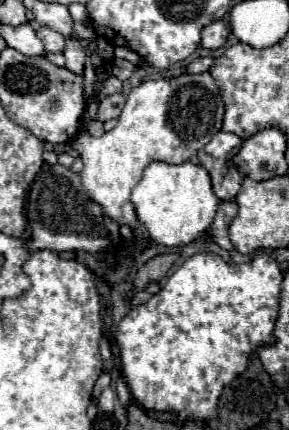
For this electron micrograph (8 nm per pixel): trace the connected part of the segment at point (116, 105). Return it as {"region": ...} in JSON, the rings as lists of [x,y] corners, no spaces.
{"region":[[[120,93],[110,95],[110,97],[106,97],[106,99],[100,103],[96,119],[98,119],[98,121],[110,121],[110,119],[116,119],[116,117],[120,115],[122,107],[124,107],[124,95],[120,95]]]}

